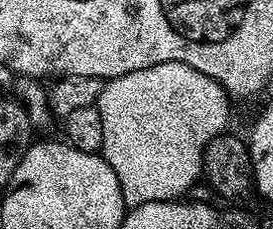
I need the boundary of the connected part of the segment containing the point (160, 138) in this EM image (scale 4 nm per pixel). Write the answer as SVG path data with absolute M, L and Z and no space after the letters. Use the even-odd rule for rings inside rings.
M159 63L150 69L138 69L134 73L126 73L117 79L107 80L101 86L100 97L96 100L94 106L100 110L102 117L102 141L104 142L102 154L104 160L110 165L110 169L114 169L114 173L118 177L118 185L122 185L125 208L131 209L138 205L146 205L150 201L166 201L167 199L176 201L187 196L184 194L195 185L196 178L201 178L205 145L216 135L225 134L227 127L224 126L228 123L228 102L230 102L230 96L218 81L214 81L206 73L198 73L198 69L194 69L185 63Z

